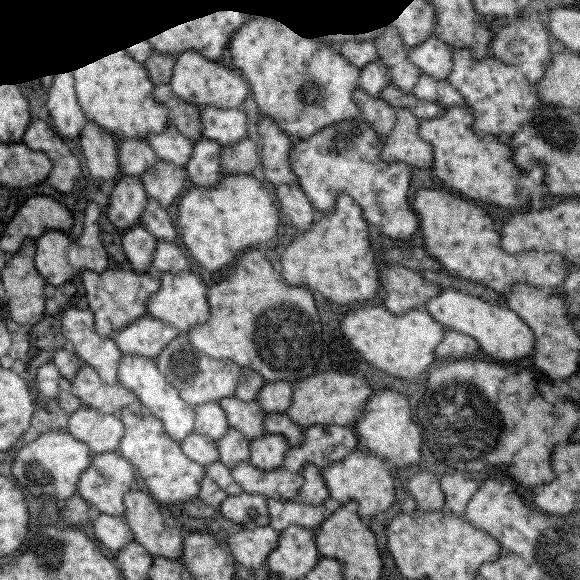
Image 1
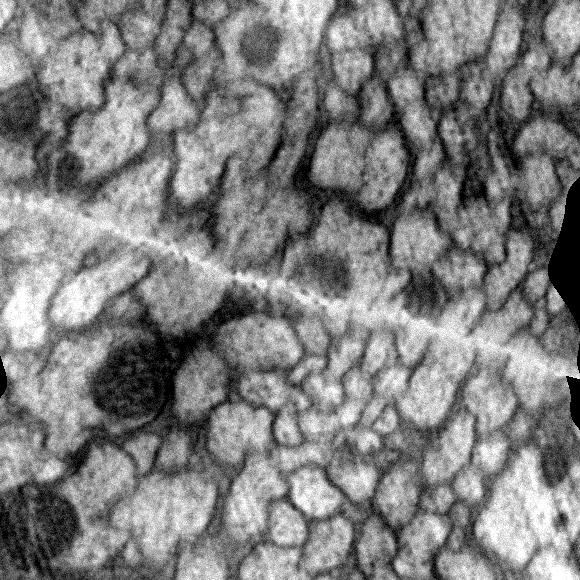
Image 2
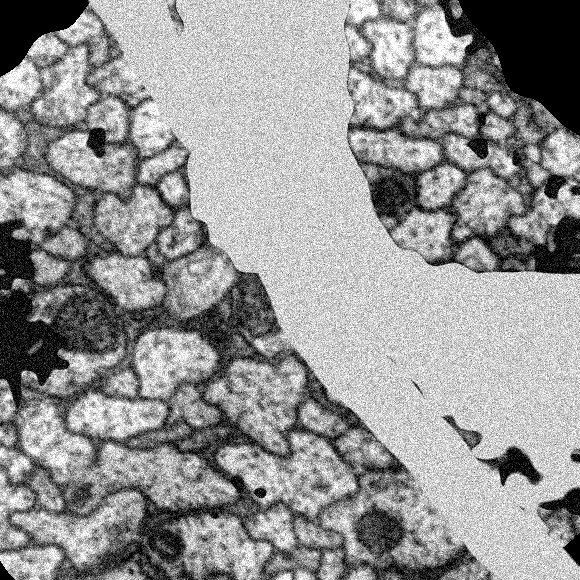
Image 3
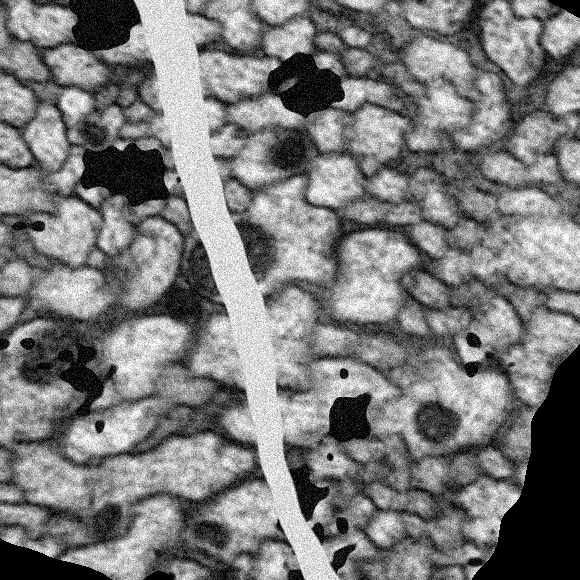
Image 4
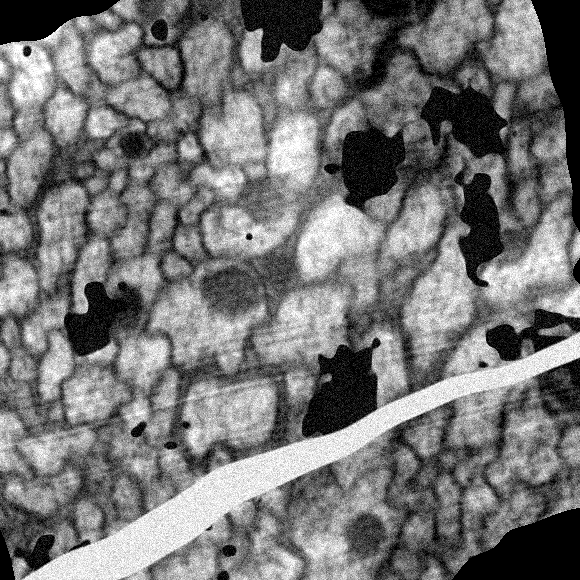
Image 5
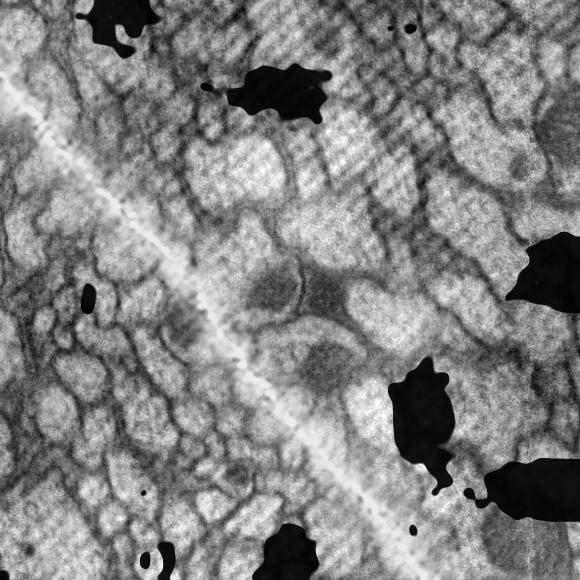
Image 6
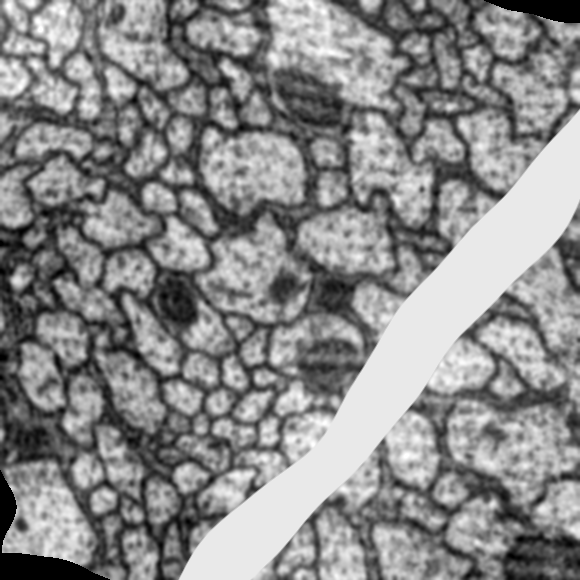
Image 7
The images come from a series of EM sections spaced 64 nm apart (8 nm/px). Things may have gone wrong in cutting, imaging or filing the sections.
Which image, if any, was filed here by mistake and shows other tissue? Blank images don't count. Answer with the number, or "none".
none

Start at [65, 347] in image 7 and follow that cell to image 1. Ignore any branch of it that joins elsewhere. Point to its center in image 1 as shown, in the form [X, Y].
[101, 432]

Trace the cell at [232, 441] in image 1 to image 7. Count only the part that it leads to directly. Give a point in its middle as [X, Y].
[219, 402]

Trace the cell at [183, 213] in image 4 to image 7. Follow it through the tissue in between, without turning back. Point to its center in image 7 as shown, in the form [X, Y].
[253, 351]

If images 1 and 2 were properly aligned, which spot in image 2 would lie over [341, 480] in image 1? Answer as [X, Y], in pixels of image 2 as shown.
[257, 422]

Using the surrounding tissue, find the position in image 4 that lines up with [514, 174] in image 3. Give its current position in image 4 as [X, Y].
[396, 100]

